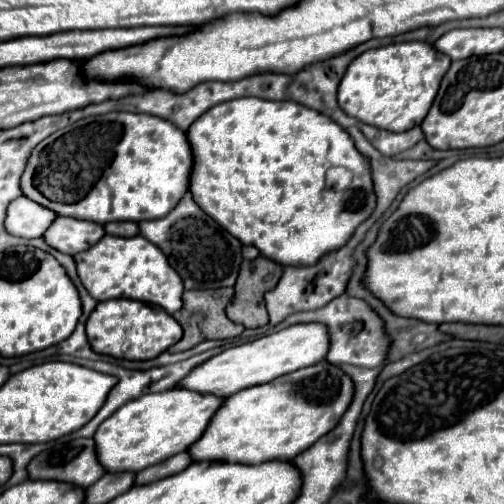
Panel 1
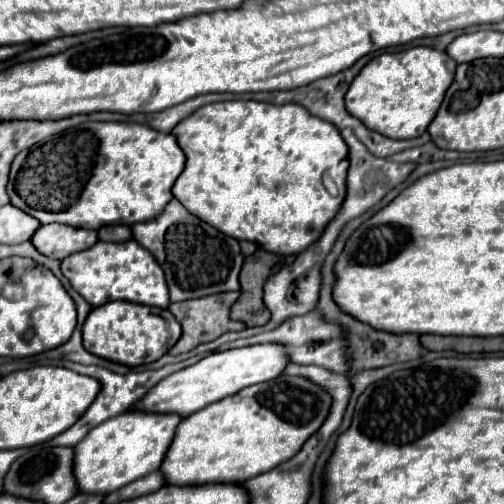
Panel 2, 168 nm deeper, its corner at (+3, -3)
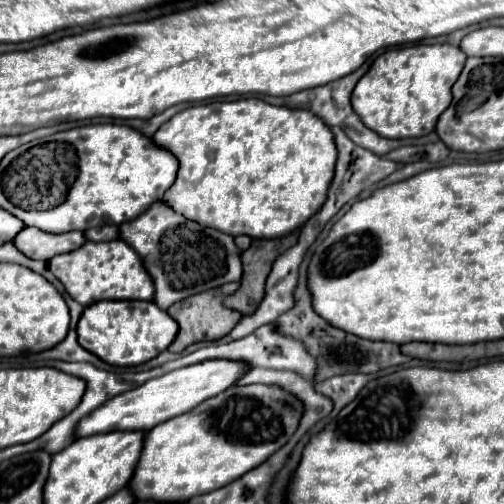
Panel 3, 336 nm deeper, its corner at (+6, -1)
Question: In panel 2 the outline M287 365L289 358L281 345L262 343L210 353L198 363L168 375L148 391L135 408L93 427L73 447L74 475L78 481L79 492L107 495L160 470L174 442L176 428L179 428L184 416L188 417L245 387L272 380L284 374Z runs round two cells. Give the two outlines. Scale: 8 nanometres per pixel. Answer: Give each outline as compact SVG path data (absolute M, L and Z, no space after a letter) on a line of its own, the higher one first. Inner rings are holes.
M274 343L255 344L250 347L242 347L242 349L210 353L200 359L198 363L172 373L159 381L152 390L148 391L147 395L144 395L143 400L135 405L135 408L144 411L183 414L188 417L199 409L238 393L245 387L257 385L284 374L287 365L289 365L289 358L286 351L282 349L281 345Z
M132 408L93 427L84 439L73 447L74 475L78 481L79 492L107 495L160 470L174 442L176 428L179 428L183 420L183 414Z

